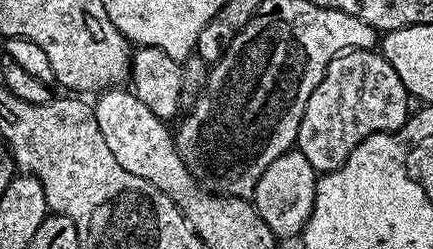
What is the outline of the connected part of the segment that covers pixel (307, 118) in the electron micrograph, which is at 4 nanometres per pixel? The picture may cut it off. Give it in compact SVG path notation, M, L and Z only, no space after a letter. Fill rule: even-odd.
M353 49L347 53L341 53L328 64L322 75L322 83L314 87L310 99L306 103L306 111L300 117L300 126L296 136L295 148L306 155L310 167L316 169L317 174L323 175L342 167L354 151L358 143L362 143L370 135L375 133L395 133L396 130L408 122L410 116L410 94L408 88L398 79L398 71L388 60L384 58L383 52L371 49Z

